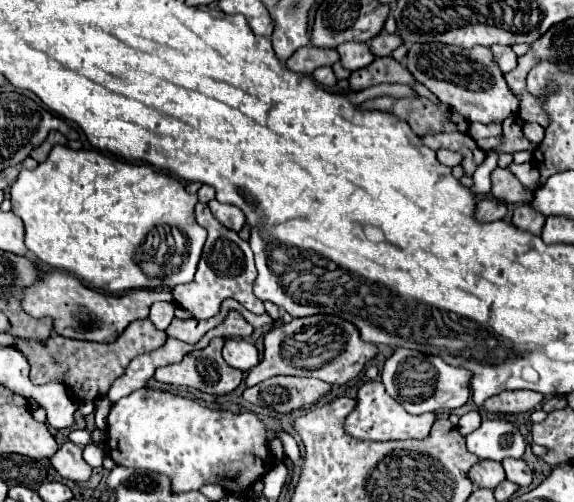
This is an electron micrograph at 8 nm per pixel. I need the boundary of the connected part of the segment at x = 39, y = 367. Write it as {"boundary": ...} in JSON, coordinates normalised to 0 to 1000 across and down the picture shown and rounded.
{"boundary":[[[261,637],[251,641],[230,641],[216,665],[195,681],[195,685],[167,685],[167,681],[143,681],[143,677],[122,677],[105,673],[101,665],[91,665],[80,685],[59,681],[59,677],[31,677],[28,693],[49,713],[52,721],[52,757],[59,765],[84,765],[84,761],[111,761],[122,773],[125,789],[136,801],[167,797],[188,781],[195,761],[216,745],[220,729],[230,713],[244,705],[258,705],[279,685],[289,681],[289,661],[275,657]]]}

